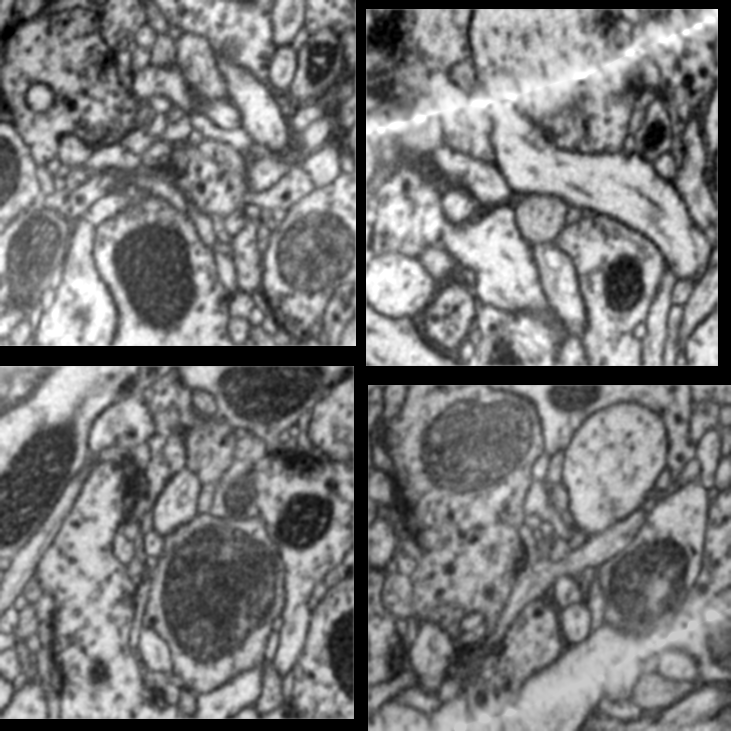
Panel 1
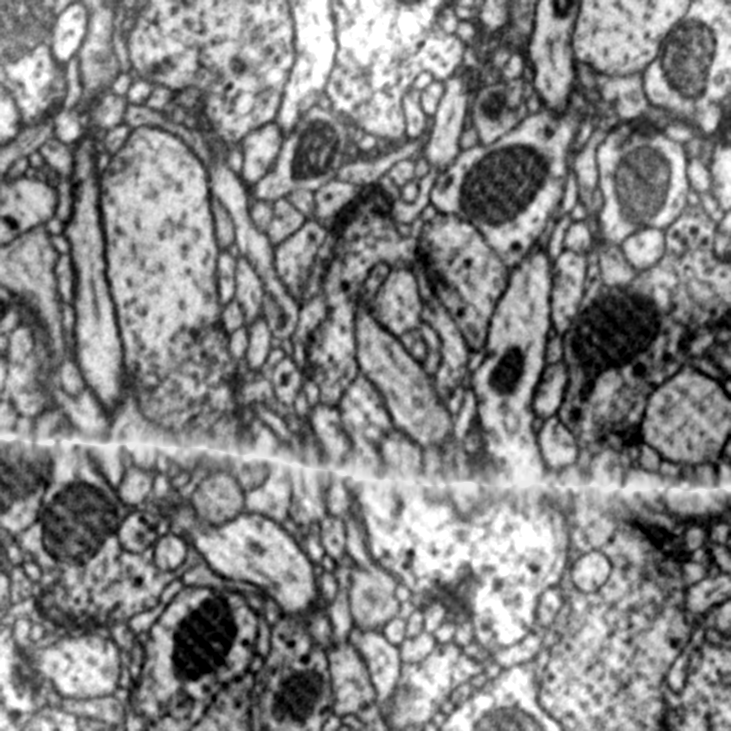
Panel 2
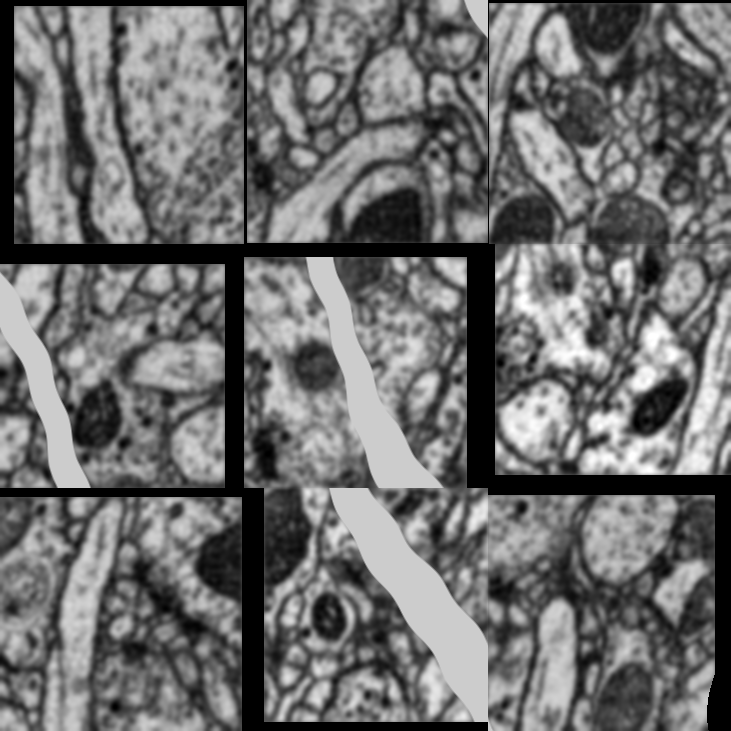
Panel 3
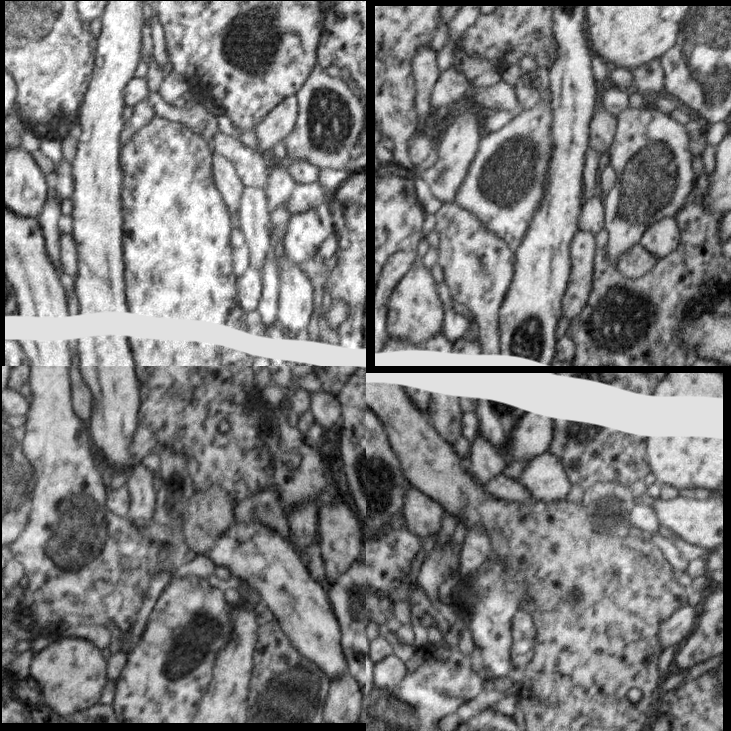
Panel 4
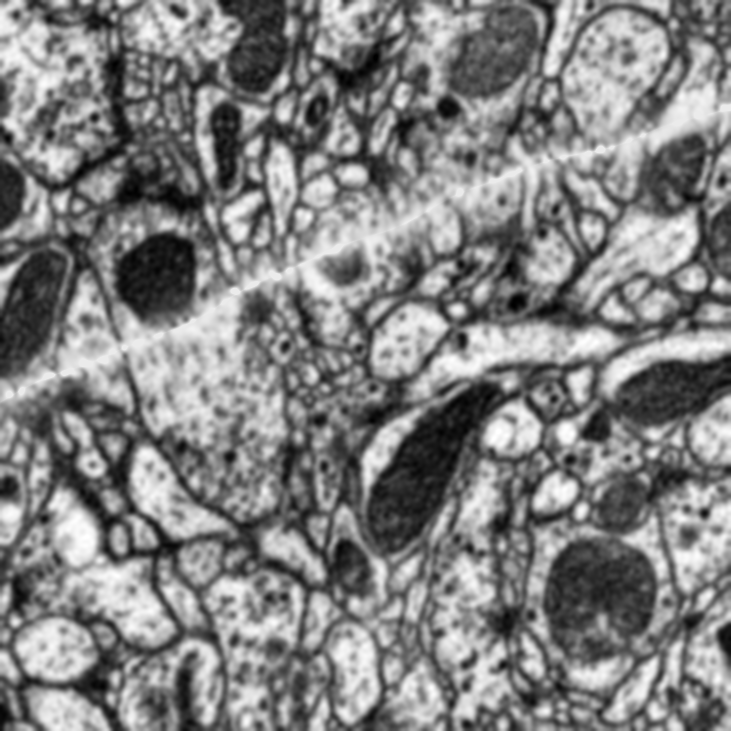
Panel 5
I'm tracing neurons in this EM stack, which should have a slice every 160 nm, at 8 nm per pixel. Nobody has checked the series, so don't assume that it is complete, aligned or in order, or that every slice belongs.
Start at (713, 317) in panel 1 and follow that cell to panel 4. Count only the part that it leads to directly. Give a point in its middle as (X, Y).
(255, 555)

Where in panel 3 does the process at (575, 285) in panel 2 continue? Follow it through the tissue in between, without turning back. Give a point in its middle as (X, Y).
(65, 319)

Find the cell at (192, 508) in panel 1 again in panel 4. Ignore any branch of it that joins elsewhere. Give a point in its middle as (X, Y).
(544, 477)

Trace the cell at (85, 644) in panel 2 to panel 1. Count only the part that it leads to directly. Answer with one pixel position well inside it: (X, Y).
(398, 286)

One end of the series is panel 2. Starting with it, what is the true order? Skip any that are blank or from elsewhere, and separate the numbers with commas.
2, 4, 3, 5, 1

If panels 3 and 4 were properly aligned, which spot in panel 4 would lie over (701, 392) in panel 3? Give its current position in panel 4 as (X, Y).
(226, 639)

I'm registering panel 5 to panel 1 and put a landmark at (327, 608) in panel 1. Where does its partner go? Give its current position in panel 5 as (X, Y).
(706, 620)

